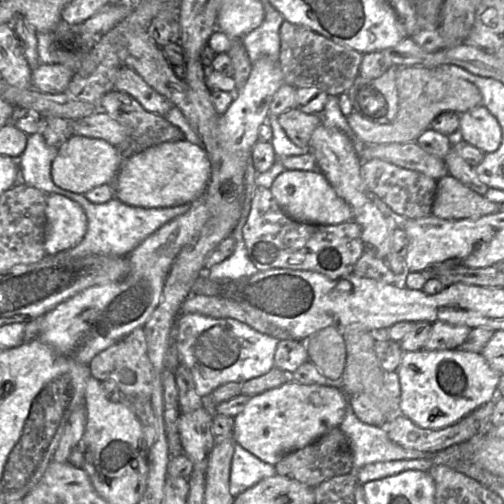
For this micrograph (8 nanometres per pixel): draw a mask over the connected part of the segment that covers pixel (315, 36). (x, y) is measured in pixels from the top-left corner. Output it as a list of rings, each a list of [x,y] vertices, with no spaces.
[[[284,20],[279,30],[278,63],[287,84],[298,87],[317,87],[328,95],[346,92],[358,76],[363,54],[340,45],[311,29]]]

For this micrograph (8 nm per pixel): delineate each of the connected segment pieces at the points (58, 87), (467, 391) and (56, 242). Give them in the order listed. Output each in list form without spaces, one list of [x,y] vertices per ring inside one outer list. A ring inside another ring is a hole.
[[[40,63],[31,72],[31,86],[40,92],[62,93],[67,89],[75,73],[62,64]]]
[[[459,349],[403,351],[401,362],[395,372],[399,376],[401,387],[400,413],[424,429],[441,429],[451,426],[477,408],[494,400],[501,375],[490,367],[481,353]]]
[[[47,195],[45,215],[44,249],[47,255],[76,246],[86,234],[87,217],[83,208],[63,195]]]

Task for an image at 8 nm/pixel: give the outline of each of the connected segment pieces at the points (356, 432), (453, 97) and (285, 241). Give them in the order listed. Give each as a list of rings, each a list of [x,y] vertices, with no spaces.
[[[349,405],[339,427],[353,448],[353,466],[349,474],[355,477],[360,468],[370,463],[428,458],[431,455],[430,452],[406,449],[396,444],[381,427],[360,421]]]
[[[406,66],[396,69],[398,112],[394,120],[386,124],[369,121],[356,112],[346,120],[356,137],[366,144],[389,144],[413,142],[427,128],[433,119],[445,111],[462,114],[482,105],[482,95],[475,84],[454,77],[442,67]]]
[[[256,186],[254,190],[242,235],[248,256],[259,271],[288,268],[315,271],[330,279],[339,279],[353,272],[355,263],[365,251],[365,245],[361,238],[361,227],[354,220],[330,225],[297,222],[285,214],[270,189],[263,186]]]

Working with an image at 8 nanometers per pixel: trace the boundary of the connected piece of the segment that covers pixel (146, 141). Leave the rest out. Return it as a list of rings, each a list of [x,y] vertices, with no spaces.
[[[112,89],[100,100],[99,108],[127,129],[128,136],[116,146],[121,159],[121,165],[133,155],[143,150],[167,141],[177,141],[184,138],[183,132],[167,121],[164,116],[149,112],[126,92]]]

